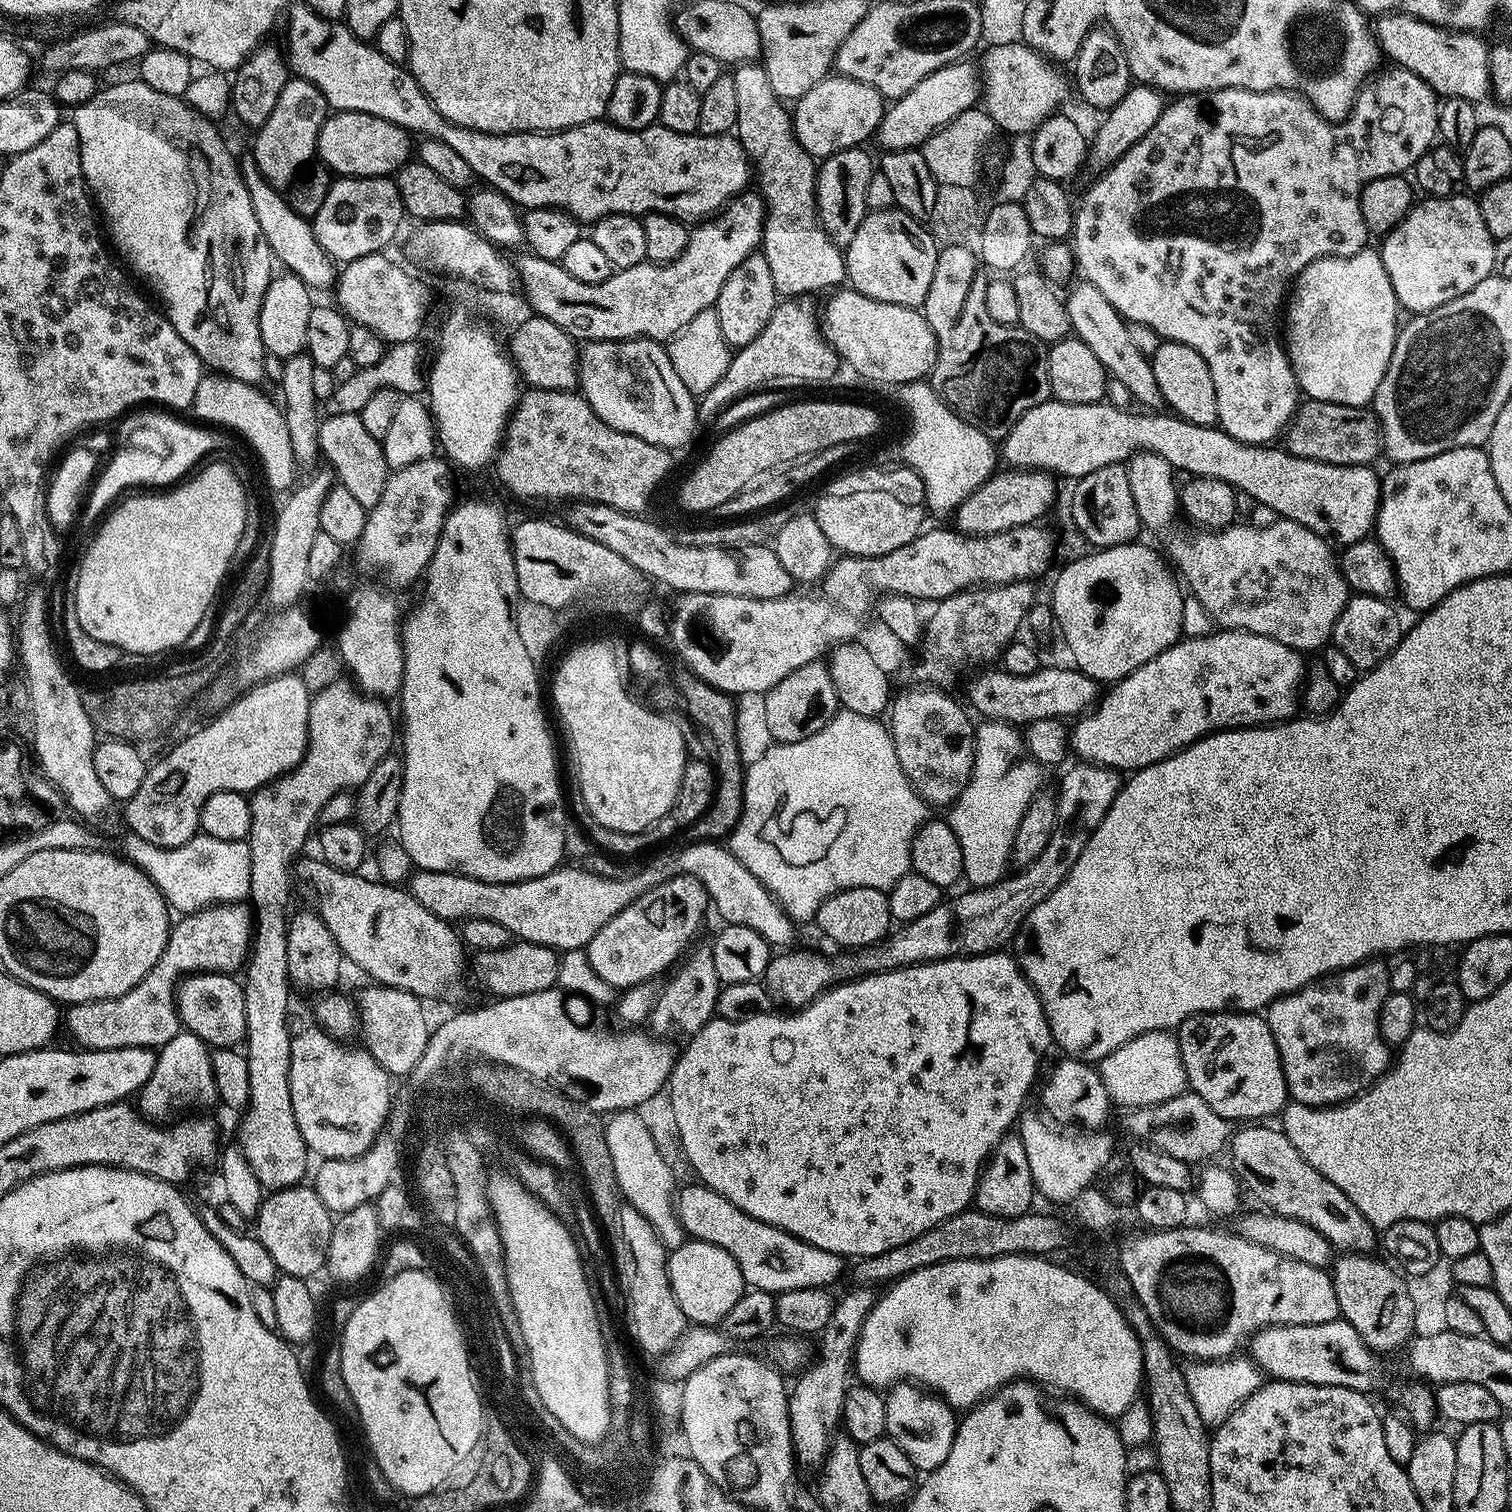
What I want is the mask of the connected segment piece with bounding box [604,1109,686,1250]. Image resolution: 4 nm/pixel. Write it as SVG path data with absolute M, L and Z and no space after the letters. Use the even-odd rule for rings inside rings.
M624 1109L613 1113L605 1121L606 1144L614 1162L614 1174L617 1175L617 1186L620 1195L642 1218L654 1226L658 1238L665 1248L671 1250L682 1246L686 1233L677 1216L677 1205L674 1203L674 1179L669 1157L657 1146L650 1130L643 1124L635 1109Z

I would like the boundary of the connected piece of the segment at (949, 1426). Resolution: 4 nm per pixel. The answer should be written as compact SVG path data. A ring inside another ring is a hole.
M911 1382L893 1384L887 1389L886 1402L886 1436L893 1440L910 1458L917 1473L932 1472L942 1462L946 1462L946 1454L954 1446L956 1437L957 1413L953 1408L941 1400L939 1395L933 1394Z

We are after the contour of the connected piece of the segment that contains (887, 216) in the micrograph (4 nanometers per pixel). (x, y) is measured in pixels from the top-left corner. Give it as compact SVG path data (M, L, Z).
M897 207L868 212L844 252L844 265L848 268L847 283L855 291L878 302L919 309L934 278L938 251L938 243L924 227L921 221Z

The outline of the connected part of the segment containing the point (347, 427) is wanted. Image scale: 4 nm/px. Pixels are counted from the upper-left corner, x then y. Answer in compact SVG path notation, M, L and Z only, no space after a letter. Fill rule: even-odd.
M359 413L323 417L319 428L319 448L323 459L336 473L339 485L349 490L364 508L373 508L382 496L390 469L383 443L363 429Z

